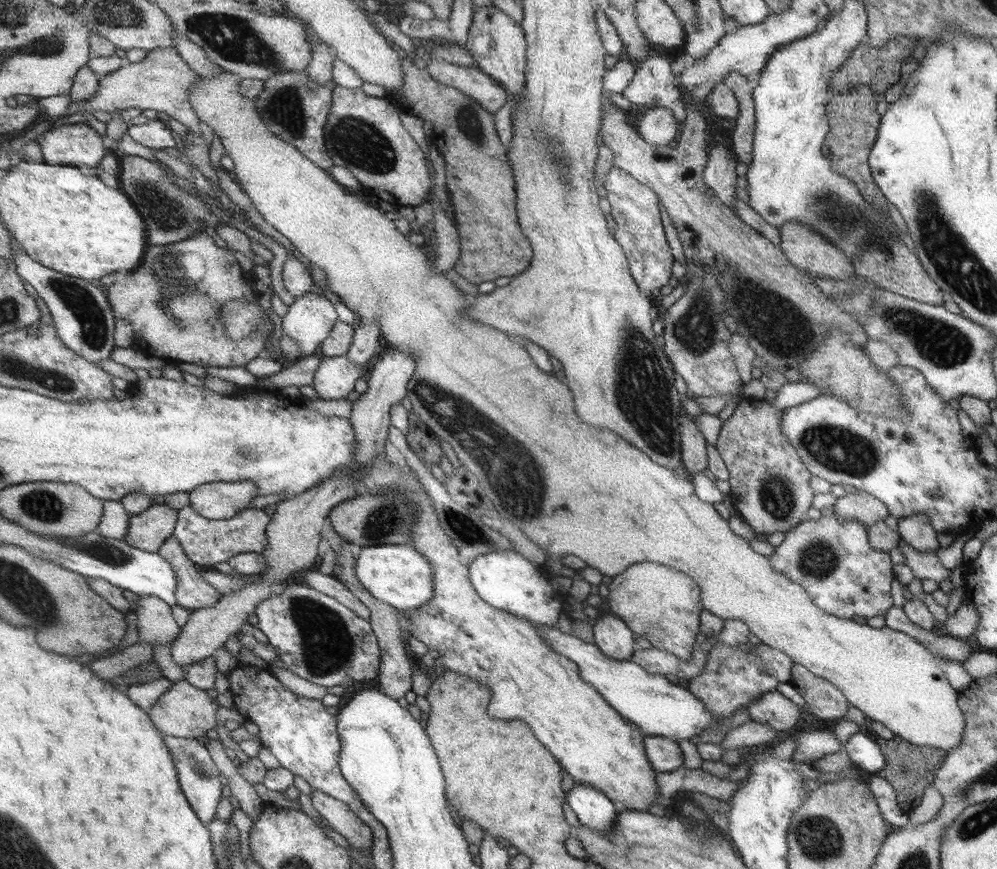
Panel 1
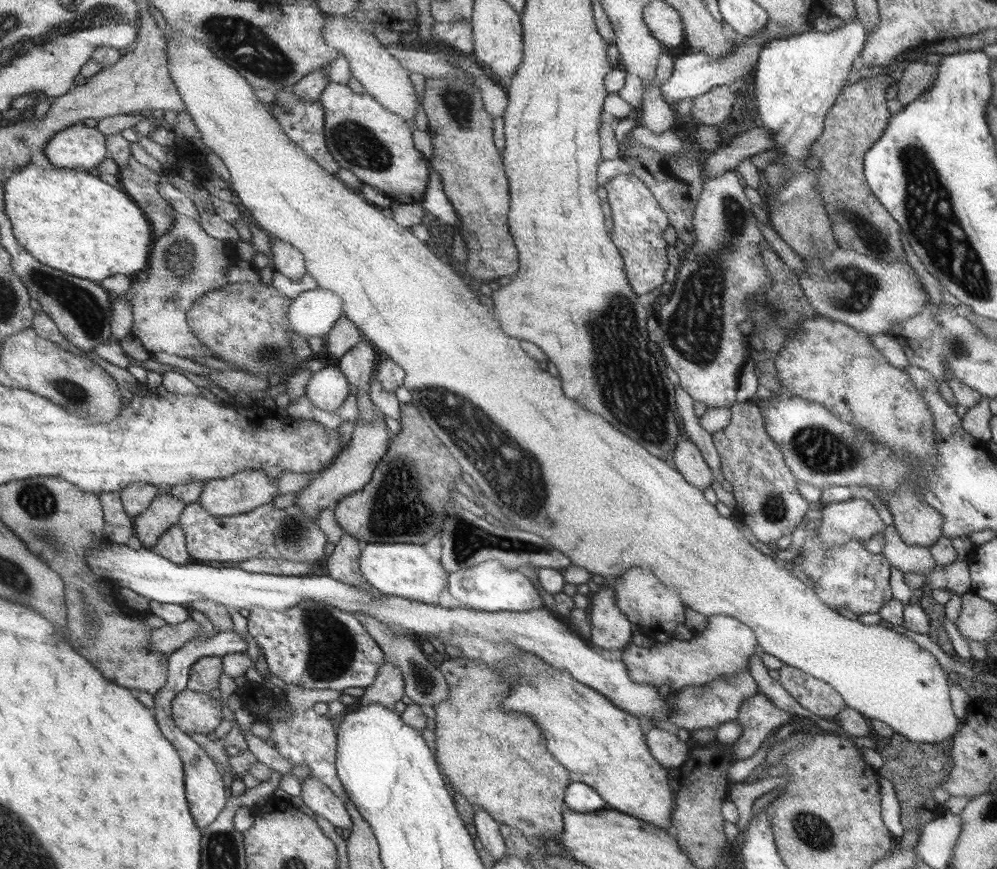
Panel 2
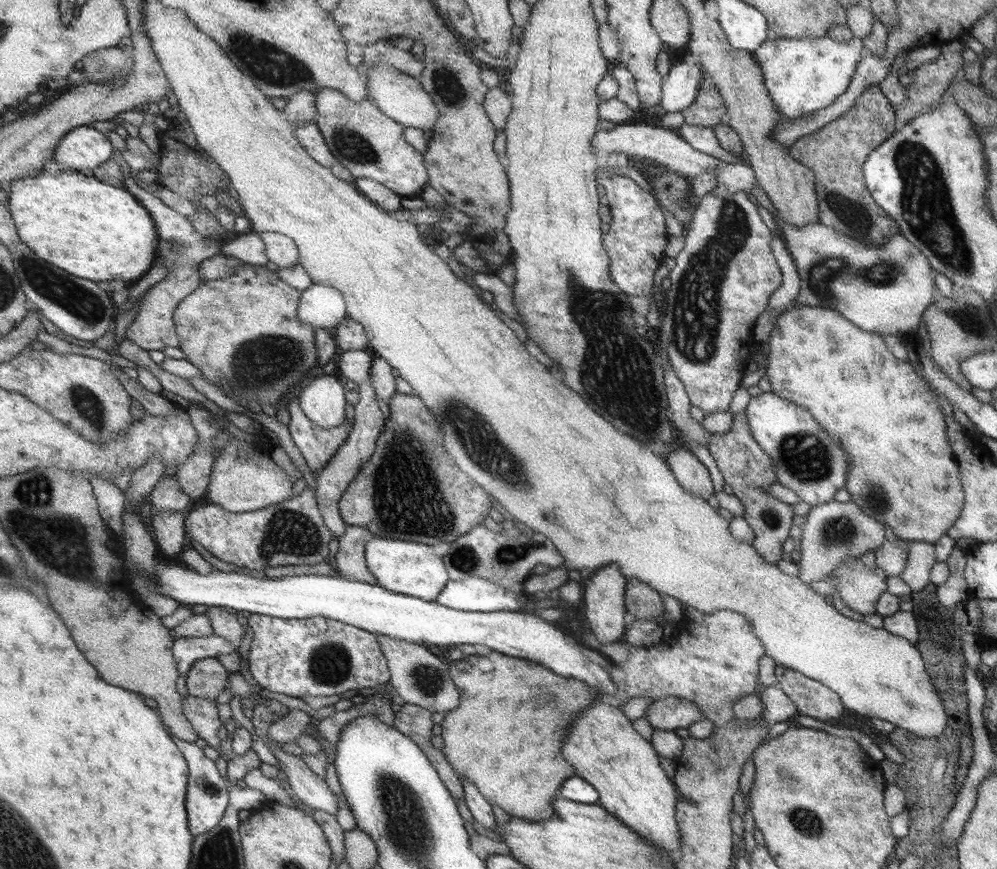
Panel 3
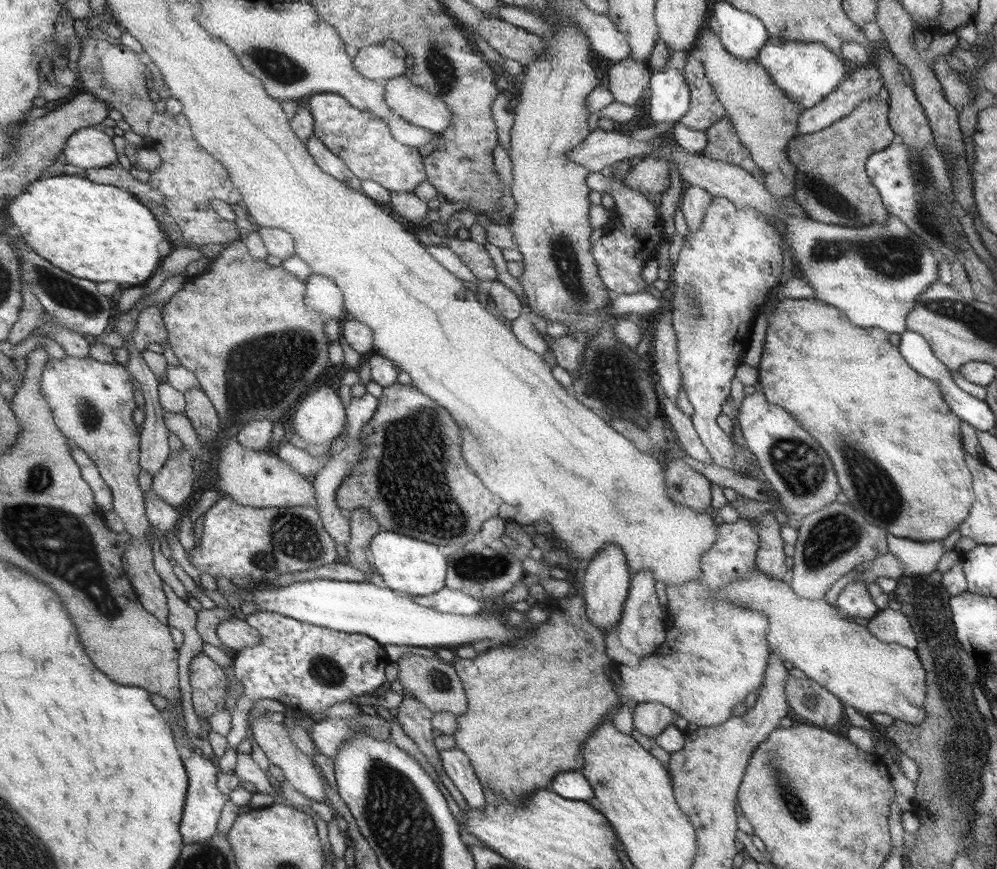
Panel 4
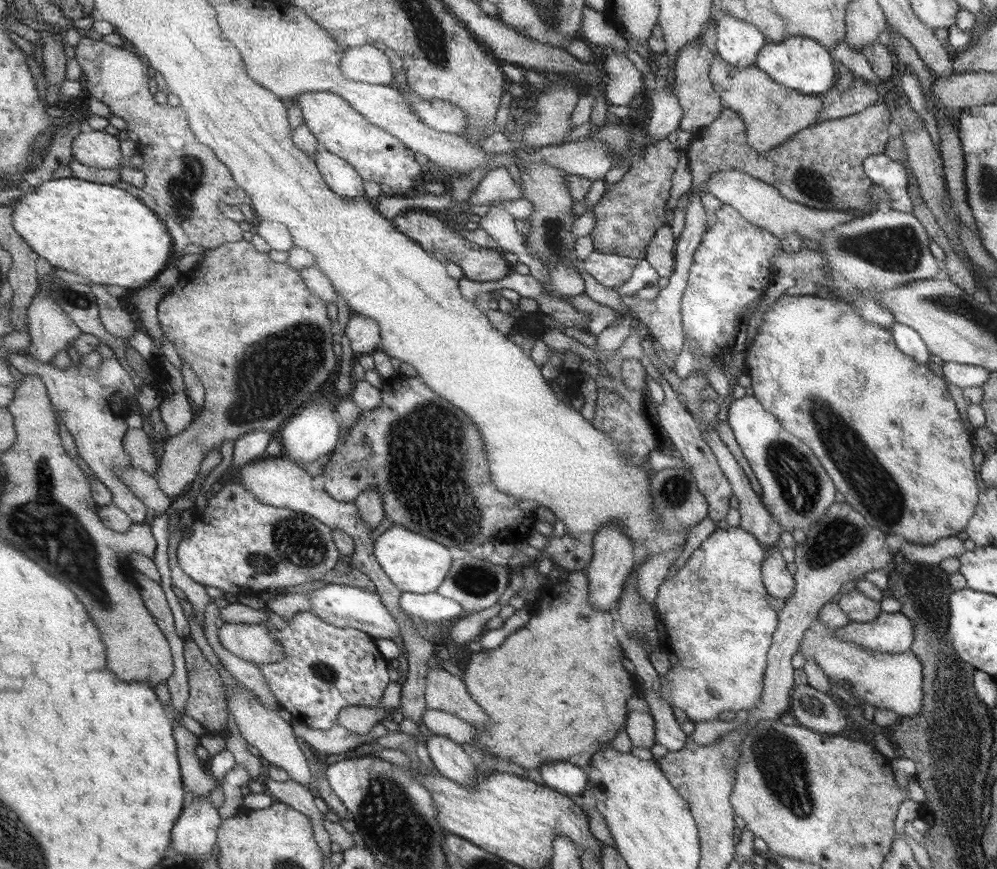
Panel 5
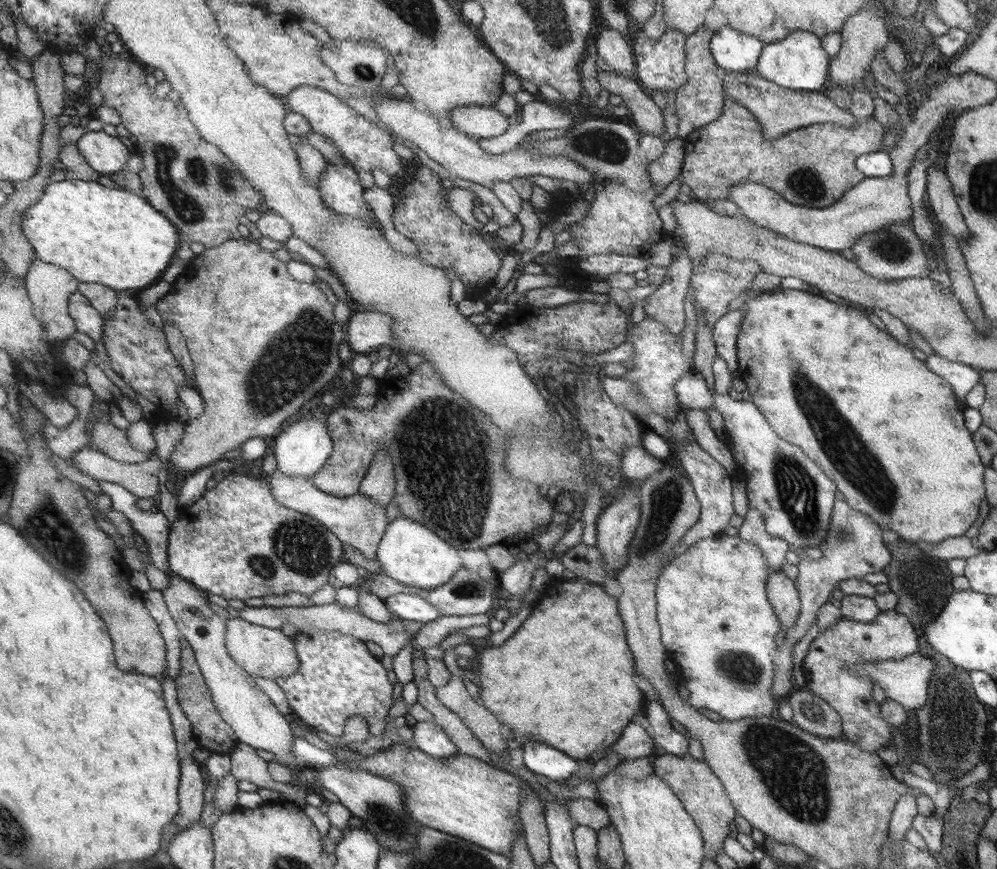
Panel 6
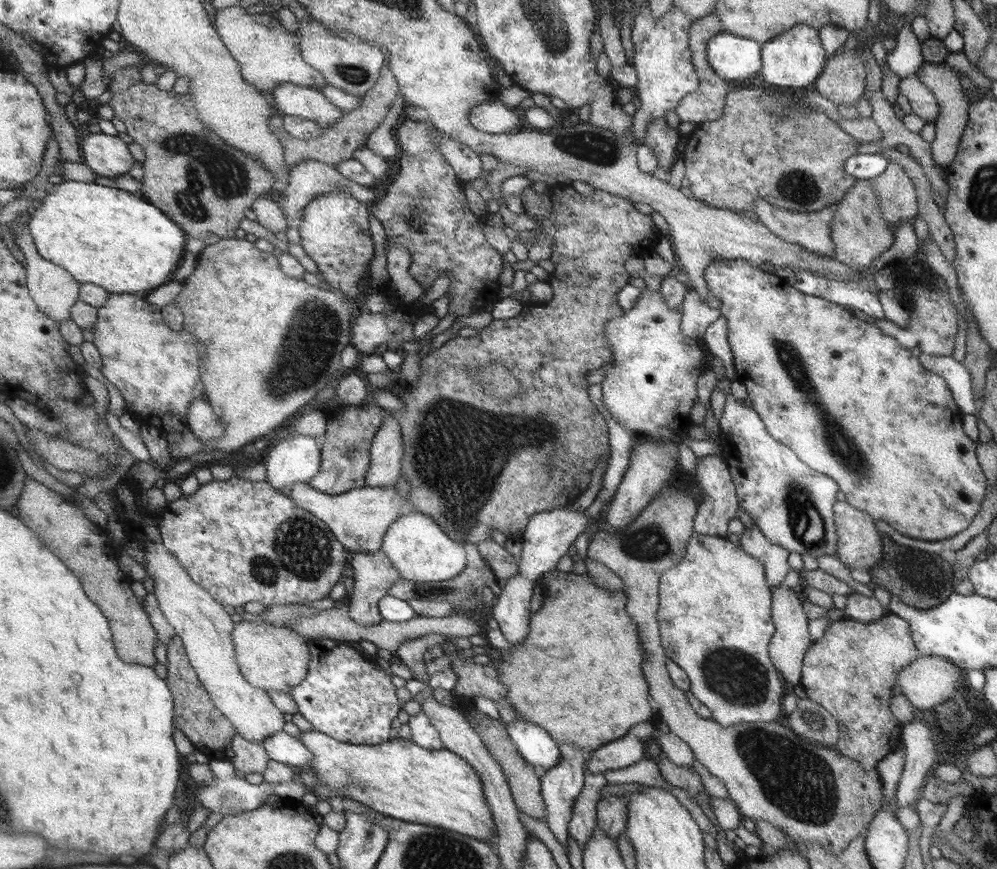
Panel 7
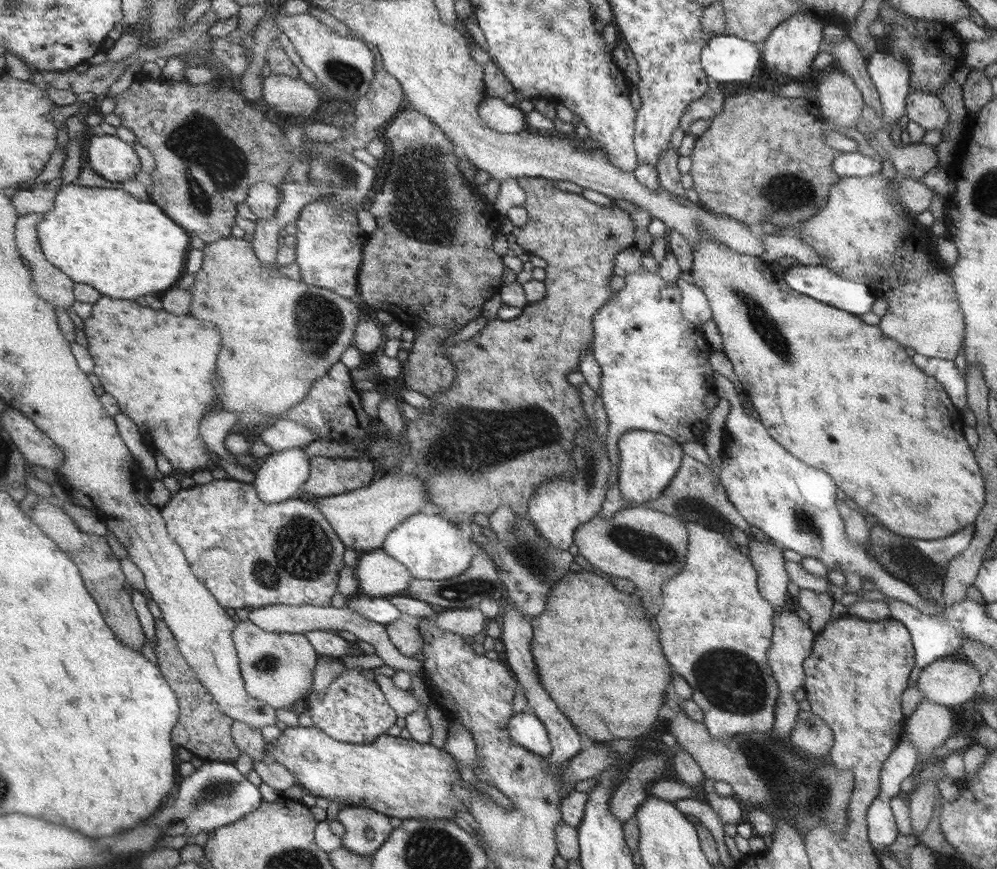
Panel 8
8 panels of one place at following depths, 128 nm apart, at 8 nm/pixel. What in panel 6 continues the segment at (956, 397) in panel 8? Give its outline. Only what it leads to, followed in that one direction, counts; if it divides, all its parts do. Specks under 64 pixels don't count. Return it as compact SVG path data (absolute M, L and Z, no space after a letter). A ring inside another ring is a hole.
M935 353L927 355L924 362L929 364L929 368L933 368L933 372L937 372L937 376L944 377L948 381L957 395L957 400L961 400L961 404L966 406L967 393L980 382L980 373L969 365L947 360Z

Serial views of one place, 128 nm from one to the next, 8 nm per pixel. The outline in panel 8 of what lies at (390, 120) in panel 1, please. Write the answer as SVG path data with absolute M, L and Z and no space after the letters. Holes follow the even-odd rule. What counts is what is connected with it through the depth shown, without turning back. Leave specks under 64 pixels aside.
M283 74L265 76L261 84L260 103L276 113L293 114L309 119L309 116L319 108L319 92L300 78L283 76Z

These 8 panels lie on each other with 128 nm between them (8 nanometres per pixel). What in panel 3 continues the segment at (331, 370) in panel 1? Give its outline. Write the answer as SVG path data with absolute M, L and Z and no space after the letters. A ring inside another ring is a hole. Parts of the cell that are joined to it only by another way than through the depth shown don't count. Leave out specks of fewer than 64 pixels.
M334 375L310 378L298 394L297 403L318 428L340 427L343 422L343 386Z

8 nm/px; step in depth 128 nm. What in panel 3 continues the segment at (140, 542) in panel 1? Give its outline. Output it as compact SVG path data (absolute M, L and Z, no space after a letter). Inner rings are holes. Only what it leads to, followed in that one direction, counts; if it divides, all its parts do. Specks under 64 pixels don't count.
M161 476L147 497L151 510L181 512L189 504L189 496L181 490L177 476Z

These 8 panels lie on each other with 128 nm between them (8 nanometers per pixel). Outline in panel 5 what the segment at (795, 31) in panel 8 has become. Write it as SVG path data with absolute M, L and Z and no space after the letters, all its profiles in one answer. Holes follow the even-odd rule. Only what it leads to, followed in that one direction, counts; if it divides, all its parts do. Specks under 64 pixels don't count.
M792 36L777 44L766 42L753 66L768 73L776 84L785 88L805 95L824 95L834 87L838 76L831 61L829 53L817 41L805 36Z

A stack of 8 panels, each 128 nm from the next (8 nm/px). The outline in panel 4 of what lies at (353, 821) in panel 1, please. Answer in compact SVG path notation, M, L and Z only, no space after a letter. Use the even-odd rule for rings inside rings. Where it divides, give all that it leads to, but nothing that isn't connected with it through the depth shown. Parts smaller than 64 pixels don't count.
M258 716L249 721L247 726L249 726L251 730L255 743L257 743L257 746L264 752L269 763L281 769L285 781L289 782L299 794L303 794L305 798L309 798L309 800L313 802L323 803L327 801L325 796L326 791L323 789L324 786L320 776L315 771L312 759L301 753L301 751L291 743L283 723L274 723L263 716Z

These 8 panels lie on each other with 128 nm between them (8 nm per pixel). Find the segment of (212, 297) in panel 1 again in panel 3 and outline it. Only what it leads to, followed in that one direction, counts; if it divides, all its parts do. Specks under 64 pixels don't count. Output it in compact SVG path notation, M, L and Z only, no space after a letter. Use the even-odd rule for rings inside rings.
M116 151L112 159L120 164L123 174L125 174L124 188L128 188L133 196L137 196L137 199L141 200L147 212L152 213L153 220L156 221L157 237L160 238L157 256L161 259L159 264L167 272L161 281L150 282L148 289L141 295L137 314L129 324L129 327L126 328L124 336L127 340L139 345L144 353L165 348L165 346L178 348L180 339L176 335L175 307L185 296L189 296L191 291L195 291L199 284L205 281L197 273L197 266L202 260L207 260L207 258L219 254L224 239L214 240L200 236L193 228L188 217L177 214L177 212L165 206L159 200L159 197L155 197L152 193L142 189L137 184L131 169L125 164L125 157L123 157L121 151Z

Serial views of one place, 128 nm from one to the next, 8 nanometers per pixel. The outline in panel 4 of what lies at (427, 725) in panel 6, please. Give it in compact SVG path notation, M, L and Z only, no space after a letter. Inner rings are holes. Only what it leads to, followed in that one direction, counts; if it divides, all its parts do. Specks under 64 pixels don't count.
M457 748L439 750L439 759L443 765L443 772L459 790L470 808L483 808L482 786L465 754Z

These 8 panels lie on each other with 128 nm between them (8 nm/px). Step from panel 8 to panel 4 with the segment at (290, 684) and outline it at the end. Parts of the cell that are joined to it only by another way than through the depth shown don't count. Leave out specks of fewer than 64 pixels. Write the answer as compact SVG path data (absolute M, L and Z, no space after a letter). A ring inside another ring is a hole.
M236 617L223 619L217 624L216 637L218 644L233 652L261 643L260 633L246 621Z

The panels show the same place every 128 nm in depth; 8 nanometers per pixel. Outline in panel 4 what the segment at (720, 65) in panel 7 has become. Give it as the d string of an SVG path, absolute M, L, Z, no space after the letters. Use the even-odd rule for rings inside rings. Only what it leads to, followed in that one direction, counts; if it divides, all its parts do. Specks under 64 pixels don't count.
M729 1L714 2L712 23L720 43L737 60L755 60L768 41L768 31L751 13L742 12Z

